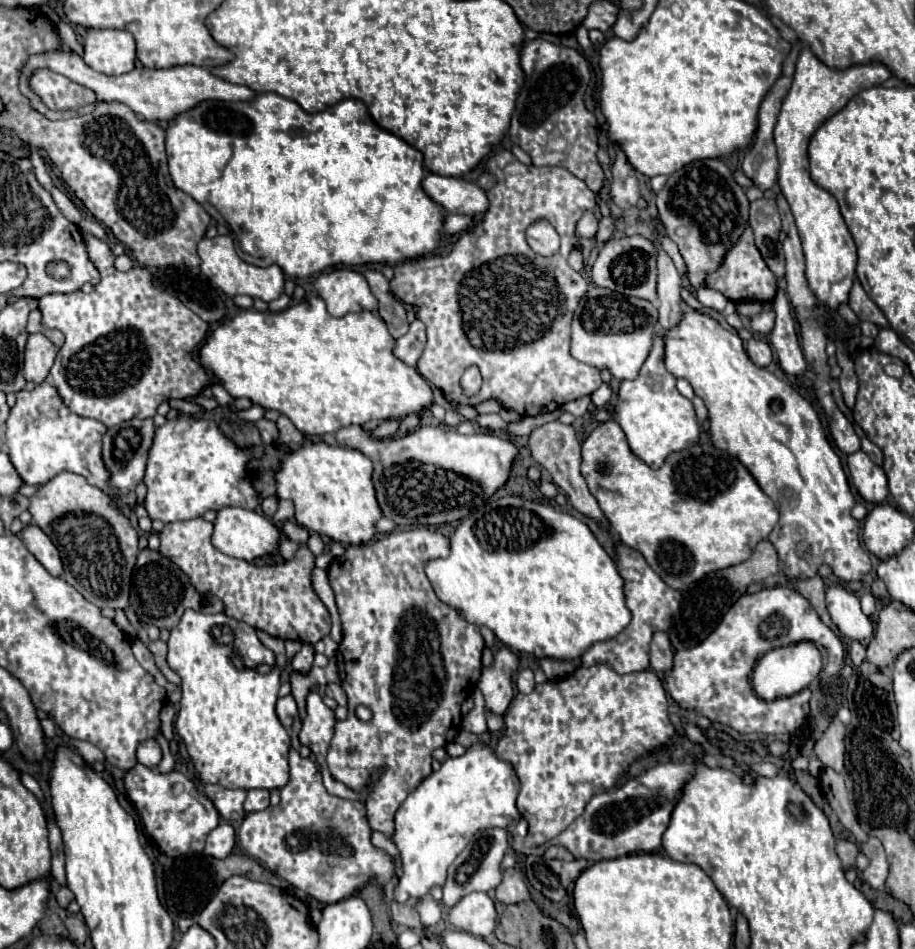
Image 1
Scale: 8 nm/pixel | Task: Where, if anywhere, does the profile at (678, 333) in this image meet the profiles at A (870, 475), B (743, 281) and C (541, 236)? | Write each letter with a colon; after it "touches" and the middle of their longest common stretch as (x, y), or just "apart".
A: touches (851, 486)
B: apart
C: apart

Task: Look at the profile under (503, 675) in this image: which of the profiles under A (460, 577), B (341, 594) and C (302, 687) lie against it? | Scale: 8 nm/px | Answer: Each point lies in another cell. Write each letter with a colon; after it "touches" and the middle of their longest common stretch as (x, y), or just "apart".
A: touches (510, 648)
B: touches (479, 677)
C: apart

